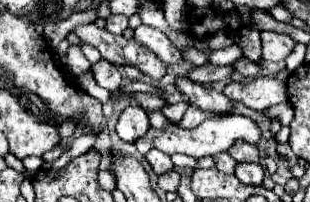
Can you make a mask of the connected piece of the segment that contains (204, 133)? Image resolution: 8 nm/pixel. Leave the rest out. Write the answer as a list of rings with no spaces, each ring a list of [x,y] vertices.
[[[226,115],[226,117],[220,117],[220,119],[206,119],[202,125],[194,127],[194,129],[182,129],[176,123],[170,123],[164,129],[150,127],[150,133],[146,133],[146,137],[140,137],[136,141],[136,147],[142,155],[146,155],[152,147],[156,147],[156,149],[160,149],[168,155],[184,153],[184,155],[190,155],[194,159],[200,159],[200,157],[206,157],[206,155],[216,155],[216,153],[228,151],[230,145],[238,139],[244,139],[244,141],[256,145],[258,139],[260,139],[260,127],[252,119],[242,117],[242,115]]]

